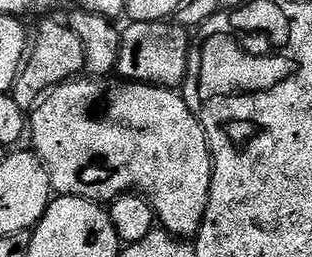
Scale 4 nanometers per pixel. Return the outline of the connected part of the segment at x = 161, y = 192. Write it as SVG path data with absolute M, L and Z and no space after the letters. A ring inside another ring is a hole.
M80 76L69 82L62 82L54 90L50 91L30 111L29 114L29 142L34 153L38 154L43 166L49 172L51 189L56 195L70 196L73 198L87 198L91 202L110 204L120 194L137 193L147 199L147 203L153 208L158 225L166 230L168 234L174 234L180 240L194 239L198 234L205 208L209 204L209 192L211 191L211 145L207 143L207 133L204 132L202 124L199 123L196 111L187 107L187 102L181 95L175 94L174 89L165 86L153 86L146 82L128 82L126 80L96 80L90 76Z

